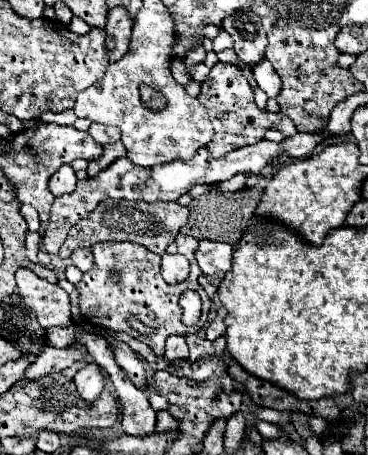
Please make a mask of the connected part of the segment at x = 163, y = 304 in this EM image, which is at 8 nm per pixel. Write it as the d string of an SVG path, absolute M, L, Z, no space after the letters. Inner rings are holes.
M178 234L176 240L168 246L168 252L184 254L190 260L190 266L192 266L192 272L190 272L186 282L182 282L178 286L168 286L160 276L160 256L146 250L144 246L132 244L132 242L94 244L92 246L94 266L92 266L92 270L84 272L82 280L76 284L76 290L80 292L80 312L82 312L82 316L94 326L100 326L100 328L106 328L106 330L112 330L112 332L126 332L126 334L130 334L128 316L134 316L142 324L154 328L154 334L144 336L144 334L134 332L130 336L146 342L156 356L164 356L164 346L166 346L168 336L172 336L172 334L196 334L200 328L204 328L204 324L208 320L208 310L210 310L212 302L198 284L198 276L202 274L202 270L198 268L196 258L194 258L196 248L198 248L198 240L194 240L192 236L184 236L184 234ZM112 272L118 272L118 280L110 278ZM184 290L196 290L202 298L202 318L194 326L184 326L180 322L182 310L178 306L178 298ZM148 312L154 312L156 318L150 320Z

